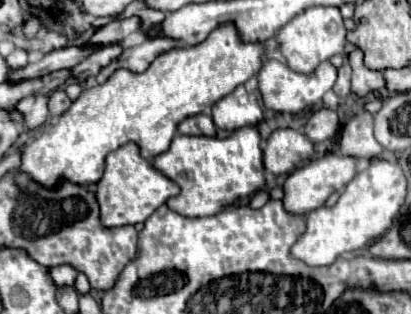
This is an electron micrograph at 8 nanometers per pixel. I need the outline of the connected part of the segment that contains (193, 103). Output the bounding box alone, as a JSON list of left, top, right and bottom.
[19,23,267,189]

